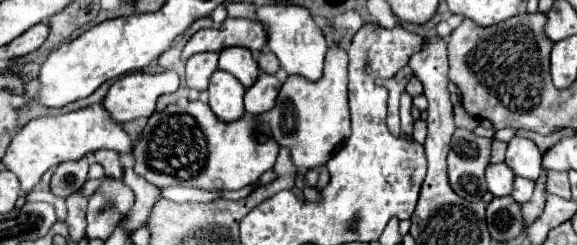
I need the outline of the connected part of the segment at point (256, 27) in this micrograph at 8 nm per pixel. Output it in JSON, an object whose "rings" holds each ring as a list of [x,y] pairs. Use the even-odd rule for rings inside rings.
{"rings":[[[227,17],[221,27],[197,31],[185,45],[181,59],[187,61],[195,53],[221,51],[225,47],[245,47],[251,51],[261,51],[267,43],[267,31],[259,19]]]}

